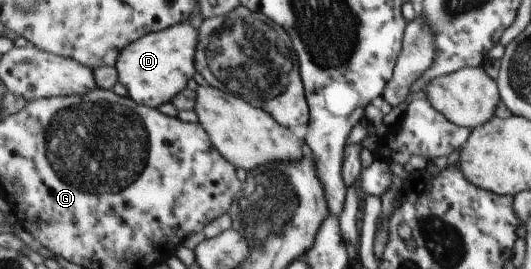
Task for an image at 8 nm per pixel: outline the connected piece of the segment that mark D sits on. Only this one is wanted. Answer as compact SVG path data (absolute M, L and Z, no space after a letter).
M188 19L170 29L147 34L120 53L116 64L120 83L137 103L157 109L162 104L172 103L175 96L186 91L186 82L196 72L194 56L199 40L198 26L191 22Z

